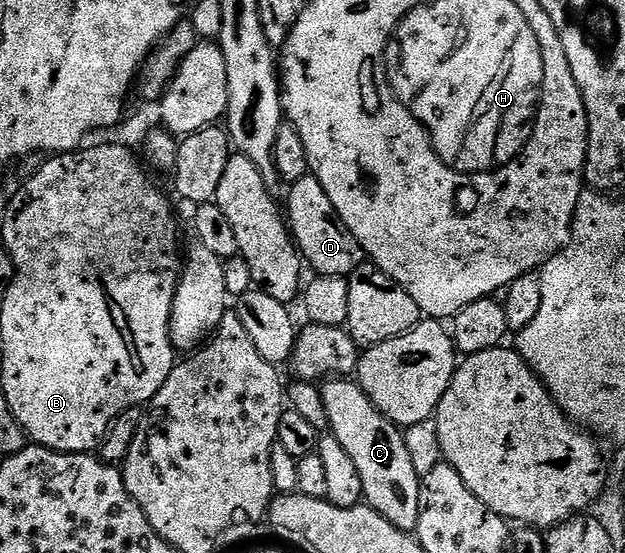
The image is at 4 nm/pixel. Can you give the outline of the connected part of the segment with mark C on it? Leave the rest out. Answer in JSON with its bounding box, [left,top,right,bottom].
[320,378,422,532]

